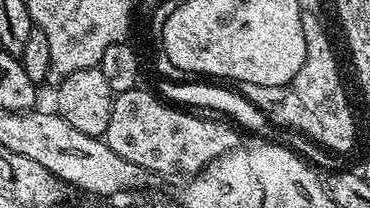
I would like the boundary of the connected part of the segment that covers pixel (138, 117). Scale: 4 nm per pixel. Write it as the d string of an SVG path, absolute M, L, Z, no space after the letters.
M135 86L115 95L104 139L120 158L136 162L136 166L148 174L189 178L203 172L216 158L234 151L240 144L237 127L218 118L205 118L205 115L183 110L159 98L153 91L145 92L142 86Z

